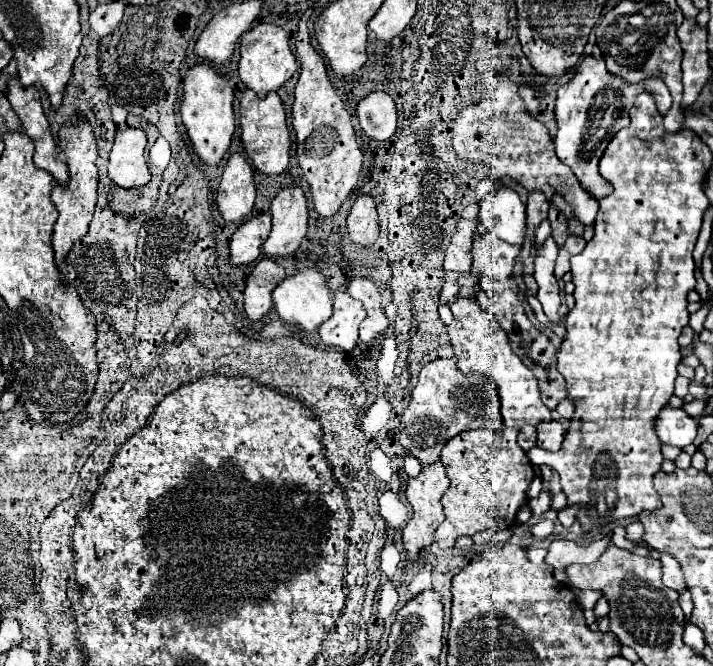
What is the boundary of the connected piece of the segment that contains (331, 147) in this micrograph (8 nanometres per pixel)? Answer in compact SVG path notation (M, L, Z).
M310 37L296 41L300 59L300 77L296 83L294 105L292 105L292 125L298 137L298 161L310 183L312 201L320 217L332 217L348 193L358 183L362 171L362 149L356 141L354 127L350 123L350 113L344 109L342 99L328 79L328 69L324 59L310 45Z

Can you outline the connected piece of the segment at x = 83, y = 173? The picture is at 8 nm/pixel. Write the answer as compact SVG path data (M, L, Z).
M78 119L76 123L62 127L60 129L60 149L64 149L64 155L66 155L66 163L70 169L70 181L66 187L56 183L52 189L52 203L56 205L56 209L60 213L58 221L54 225L54 235L52 235L52 247L54 247L56 263L62 263L66 259L70 247L74 245L74 241L78 241L80 237L84 237L88 233L88 225L92 221L94 207L96 207L98 147L96 147L96 139L94 139L90 123L86 119Z

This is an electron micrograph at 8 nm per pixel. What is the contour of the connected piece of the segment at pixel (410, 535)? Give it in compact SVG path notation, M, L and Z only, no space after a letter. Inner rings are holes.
M440 461L436 465L424 467L418 477L414 477L414 479L408 481L406 499L412 505L412 519L404 527L402 541L404 541L404 549L408 553L408 561L410 563L418 559L418 555L420 555L420 551L424 547L428 547L428 545L434 543L434 531L444 521L444 509L442 509L440 499L442 499L442 495L444 495L446 489L448 489L448 477L446 477L446 471L444 471L444 467L442 467Z

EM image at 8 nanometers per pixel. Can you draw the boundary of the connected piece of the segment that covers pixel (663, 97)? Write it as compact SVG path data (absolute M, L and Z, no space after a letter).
M584 57L582 63L576 69L574 79L558 89L556 97L556 121L558 121L558 131L554 137L556 153L564 165L572 169L572 173L578 177L580 185L592 193L600 201L600 197L606 197L612 193L612 185L598 173L598 161L612 137L630 125L630 109L634 105L634 99L642 93L648 91L656 95L656 103L660 103L660 113L666 115L670 109L670 91L660 79L646 79L640 81L638 85L628 85L620 81L620 77L614 77L606 65L604 59L596 57Z

